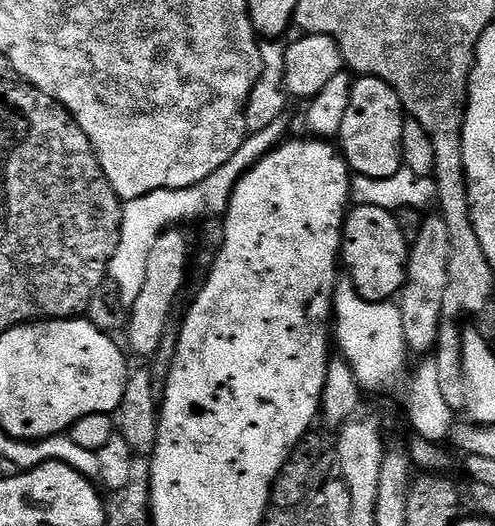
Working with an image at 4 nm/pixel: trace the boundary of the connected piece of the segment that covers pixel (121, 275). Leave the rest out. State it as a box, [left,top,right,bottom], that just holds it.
[108,125,282,308]

